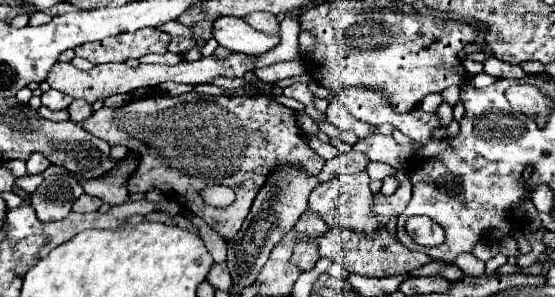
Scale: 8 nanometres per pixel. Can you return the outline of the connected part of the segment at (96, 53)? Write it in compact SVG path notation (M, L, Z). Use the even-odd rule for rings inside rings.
M145 27L133 33L121 33L117 37L107 37L103 41L93 41L79 45L75 49L77 57L91 63L123 63L127 59L139 59L147 53L167 53L171 37L155 27Z

